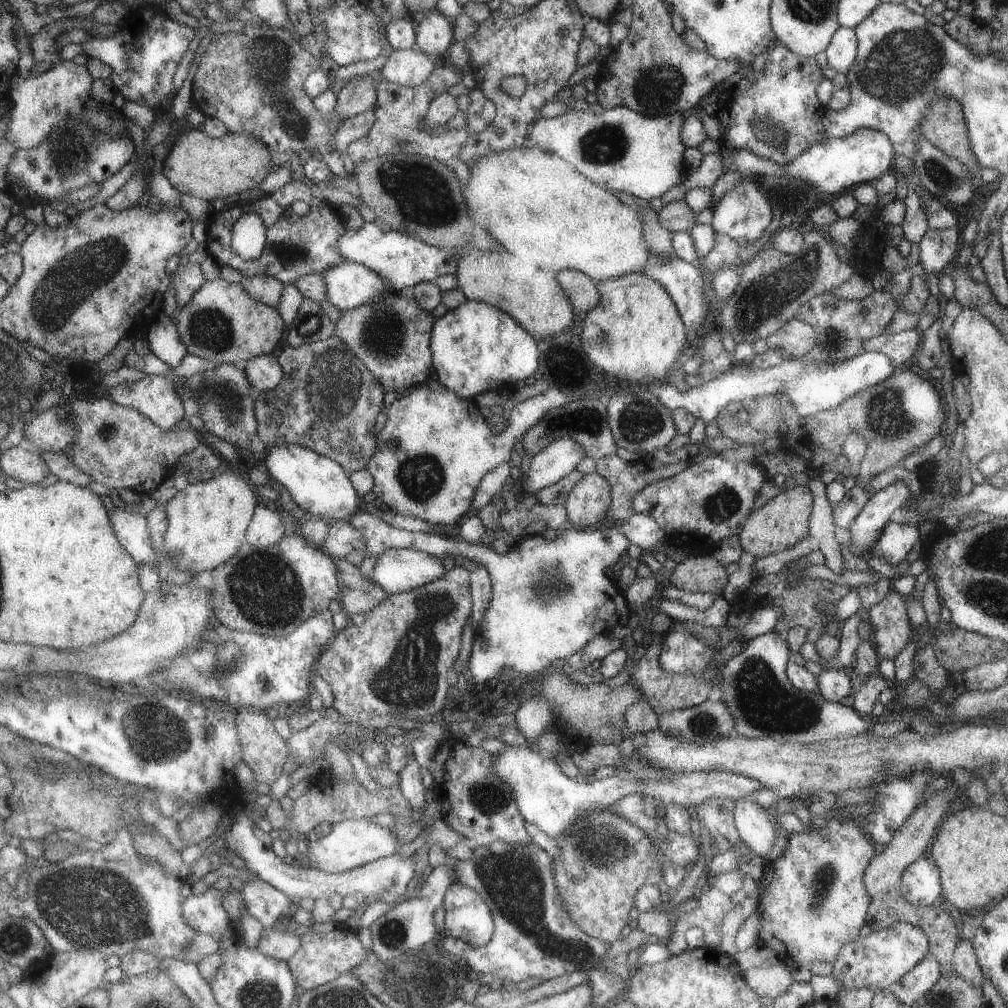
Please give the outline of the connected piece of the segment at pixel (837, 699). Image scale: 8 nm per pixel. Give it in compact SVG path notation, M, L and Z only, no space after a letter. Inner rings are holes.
M823 669L817 676L817 693L833 703L847 702L851 695L850 678L848 670Z

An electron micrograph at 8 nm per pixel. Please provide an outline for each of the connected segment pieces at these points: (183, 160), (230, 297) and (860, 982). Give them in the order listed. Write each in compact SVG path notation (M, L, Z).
M184 127L174 137L171 151L164 162L164 174L177 191L200 197L212 204L215 200L253 190L261 182L265 182L269 173L275 170L271 161L271 151L263 139L253 134L228 131L225 136L218 138L208 136L200 127Z
M215 278L209 280L193 296L192 302L187 302L181 309L177 309L174 314L175 322L179 328L181 338L186 344L188 354L206 359L212 366L216 364L236 363L239 361L252 361L253 358L269 355L279 348L279 342L283 342L283 318L277 307L271 307L263 302L253 299L249 292L245 290L241 283L232 283Z
M895 922L885 929L871 931L867 936L857 936L855 940L837 952L831 966L831 977L842 988L869 988L876 992L898 982L899 978L913 969L928 952L925 932L917 926L905 922Z

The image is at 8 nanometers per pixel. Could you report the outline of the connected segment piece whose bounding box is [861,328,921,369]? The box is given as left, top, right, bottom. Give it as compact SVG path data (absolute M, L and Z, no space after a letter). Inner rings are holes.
M916 328L903 330L897 334L877 334L861 344L864 351L873 351L889 358L891 366L899 368L906 360L915 357L921 332Z

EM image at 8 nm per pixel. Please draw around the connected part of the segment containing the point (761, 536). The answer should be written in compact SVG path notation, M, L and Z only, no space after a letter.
M806 485L791 490L782 488L780 494L771 498L761 508L749 514L748 521L741 526L737 534L742 552L749 553L755 558L766 557L792 547L796 542L808 537L808 519L813 504L813 496Z

